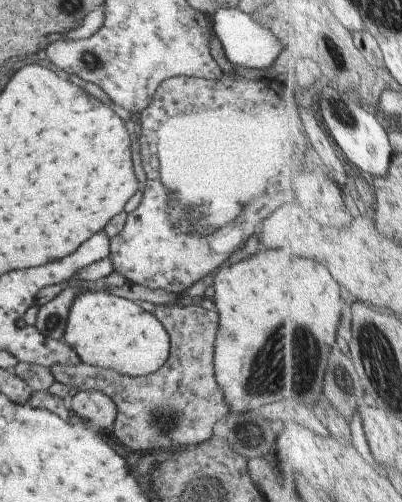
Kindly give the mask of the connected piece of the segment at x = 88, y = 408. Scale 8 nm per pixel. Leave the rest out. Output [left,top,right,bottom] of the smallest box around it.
[71,390,117,430]

